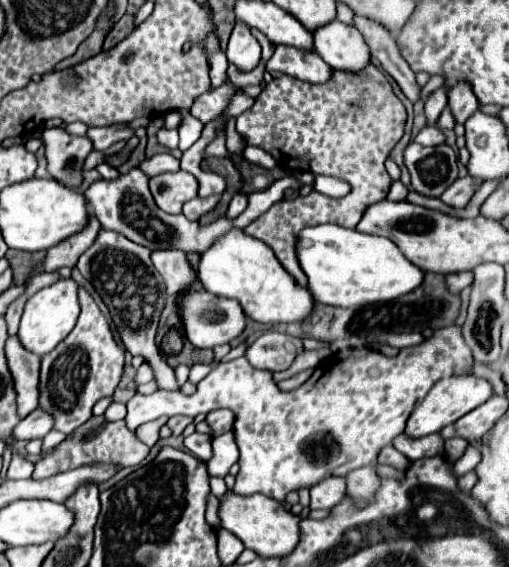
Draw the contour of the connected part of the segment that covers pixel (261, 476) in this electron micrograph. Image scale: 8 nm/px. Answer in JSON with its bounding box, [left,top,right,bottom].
[126,326,472,502]

